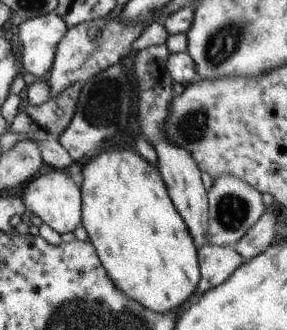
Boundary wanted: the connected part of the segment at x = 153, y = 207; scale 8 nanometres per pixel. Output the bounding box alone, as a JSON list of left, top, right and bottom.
[82,147,200,312]

